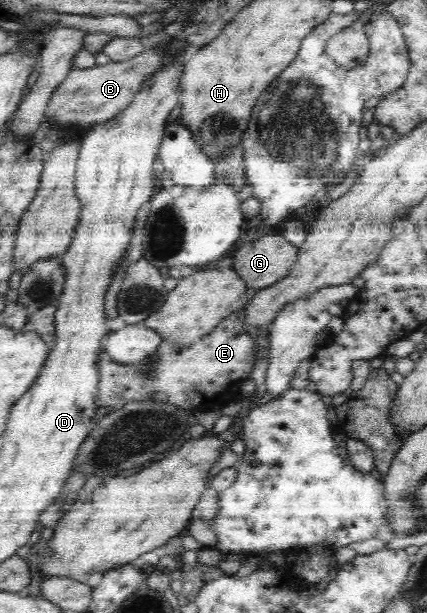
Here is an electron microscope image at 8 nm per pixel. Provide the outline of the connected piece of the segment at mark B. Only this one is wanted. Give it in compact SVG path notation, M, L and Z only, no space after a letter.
M153 51L137 55L122 62L109 62L91 69L74 68L50 95L43 121L51 125L96 125L116 116L138 93L143 81L156 72L161 59Z

